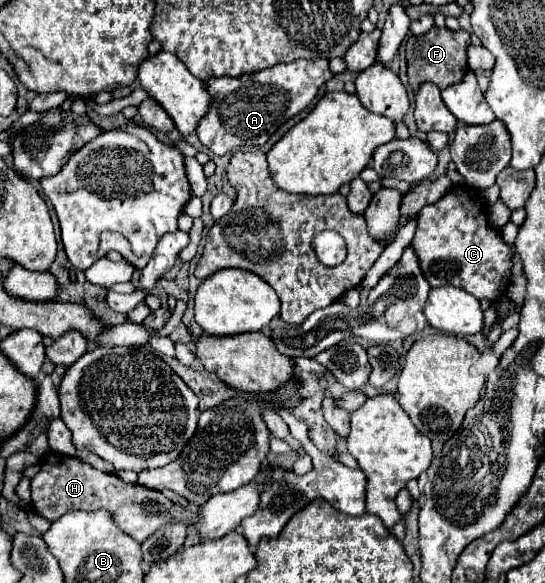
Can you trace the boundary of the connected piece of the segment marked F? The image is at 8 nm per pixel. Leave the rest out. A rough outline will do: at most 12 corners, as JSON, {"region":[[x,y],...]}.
{"region":[[432,27],[406,45],[408,81],[416,91],[462,81],[466,31]]}

